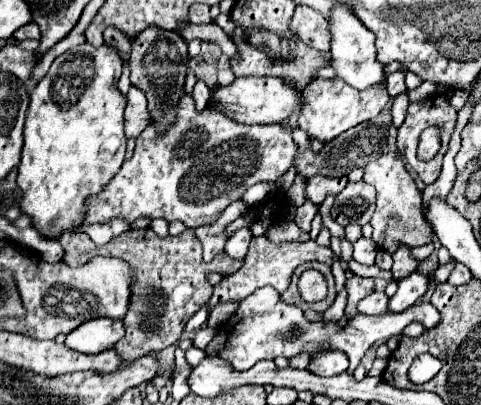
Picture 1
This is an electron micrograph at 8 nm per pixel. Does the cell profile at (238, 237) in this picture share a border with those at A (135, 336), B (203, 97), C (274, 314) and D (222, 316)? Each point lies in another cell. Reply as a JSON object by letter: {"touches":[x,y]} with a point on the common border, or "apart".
{"A":{"touches":[231,257]},"B":"apart","C":"apart","D":"apart"}

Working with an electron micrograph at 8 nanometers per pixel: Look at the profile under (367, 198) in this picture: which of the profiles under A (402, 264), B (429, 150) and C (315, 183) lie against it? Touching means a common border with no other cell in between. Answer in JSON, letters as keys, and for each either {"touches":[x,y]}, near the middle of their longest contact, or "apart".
{"A":"apart","B":"apart","C":{"touches":[343,188]}}

